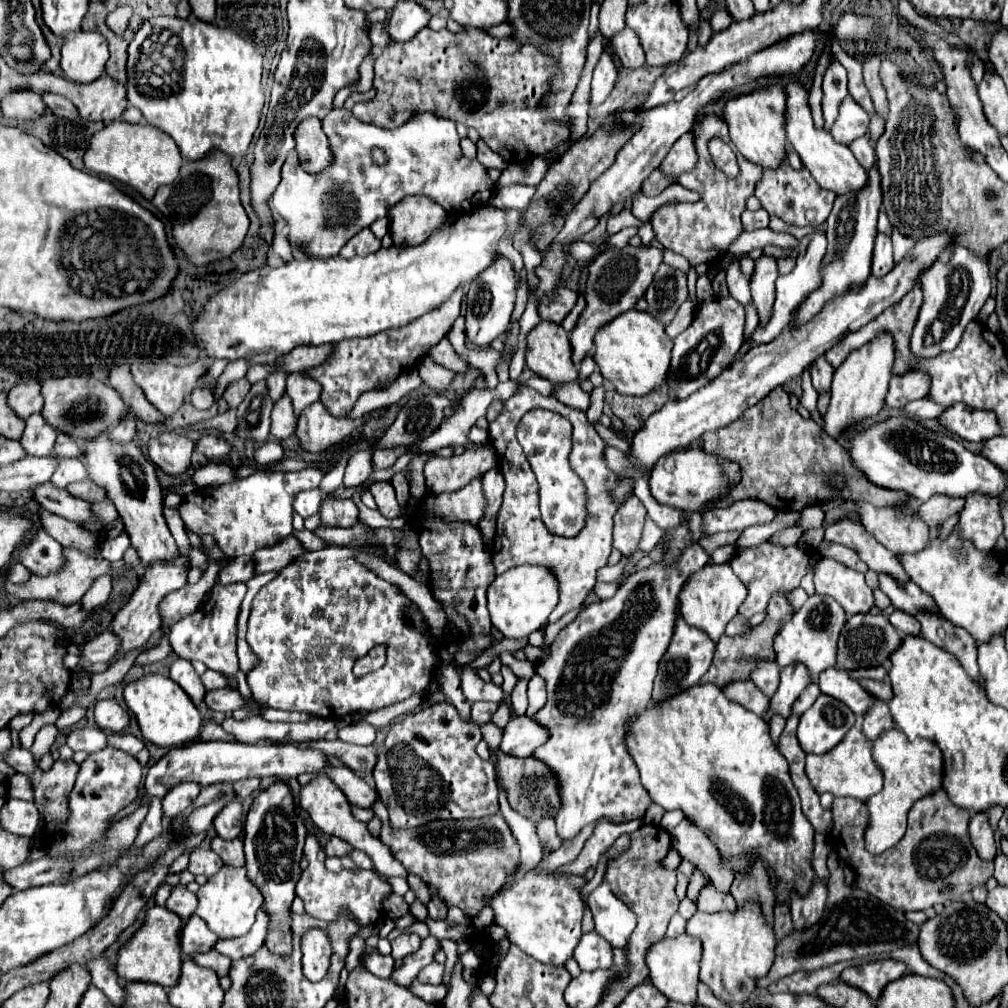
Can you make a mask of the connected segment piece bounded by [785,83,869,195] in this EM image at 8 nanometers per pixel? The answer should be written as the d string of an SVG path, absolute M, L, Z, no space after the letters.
M797 83L787 87L787 113L785 115L787 115L787 125L785 125L787 141L799 153L805 169L809 169L809 173L821 187L833 191L835 195L843 195L849 191L861 191L861 187L865 187L865 183L869 181L867 171L857 163L849 147L843 147L841 143L837 143L823 129L815 129L813 119L811 119L811 109L807 105L807 91Z

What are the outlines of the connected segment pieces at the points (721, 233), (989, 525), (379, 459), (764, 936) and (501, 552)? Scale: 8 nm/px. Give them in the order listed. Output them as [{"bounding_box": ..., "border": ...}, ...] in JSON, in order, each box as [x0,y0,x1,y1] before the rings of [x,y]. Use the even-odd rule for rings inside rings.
[{"bounding_box":[653,117,763,267],"border":[[[705,117],[701,119],[695,127],[695,147],[697,147],[697,155],[699,155],[699,163],[693,171],[683,173],[677,183],[681,183],[683,187],[689,187],[693,191],[697,191],[701,195],[701,199],[697,203],[691,205],[663,205],[653,213],[653,231],[655,231],[655,239],[669,251],[683,255],[693,267],[706,262],[710,263],[713,259],[719,259],[723,253],[727,253],[729,245],[743,233],[743,225],[741,225],[741,213],[745,211],[745,201],[749,195],[753,195],[755,183],[761,179],[763,169],[747,159],[743,159],[741,153],[737,153],[737,161],[739,161],[739,175],[735,179],[727,177],[721,169],[715,167],[707,143],[713,137],[721,137],[725,139],[725,143],[729,143],[729,147],[733,147],[731,139],[729,139],[729,131],[727,131],[727,123],[717,119],[717,117]]]},{"bounding_box":[957,495,1003,551],"border":[[[969,495],[963,511],[959,513],[957,527],[961,539],[971,541],[977,551],[991,551],[997,537],[1003,533],[999,499],[987,495]]]},{"bounding_box":[373,447,407,469],"border":[[[397,447],[397,449],[393,449],[393,451],[377,451],[375,455],[373,455],[373,463],[375,463],[375,469],[383,469],[383,467],[391,467],[395,461],[397,461],[397,457],[405,451],[407,447]]]},{"bounding_box":[687,905,775,1003],"border":[[[757,905],[739,907],[735,915],[729,913],[701,913],[697,911],[687,921],[687,933],[703,941],[701,959],[701,983],[705,983],[713,995],[725,1003],[743,999],[757,989],[757,979],[765,977],[775,959],[775,933],[765,923]]]},{"bounding_box":[489,385,619,623],"border":[[[525,385],[519,387],[517,393],[505,401],[501,415],[489,425],[489,439],[491,439],[491,445],[495,447],[495,453],[497,453],[497,467],[499,467],[499,471],[503,473],[505,483],[507,483],[507,485],[505,485],[505,493],[503,493],[503,503],[501,503],[499,515],[497,515],[497,535],[495,535],[495,539],[493,539],[493,549],[491,549],[491,551],[493,551],[495,569],[497,569],[497,573],[503,573],[503,571],[507,571],[509,567],[527,565],[527,563],[529,563],[529,565],[543,565],[543,567],[549,567],[549,571],[553,571],[555,579],[559,581],[559,603],[557,603],[557,607],[553,609],[553,613],[549,615],[549,623],[555,623],[555,621],[559,621],[567,611],[579,607],[579,605],[585,601],[587,593],[589,593],[589,591],[593,589],[593,585],[595,585],[595,575],[597,575],[597,571],[599,571],[603,565],[607,565],[607,557],[609,557],[609,553],[611,553],[613,515],[615,515],[615,511],[619,509],[619,505],[611,501],[611,497],[607,495],[607,491],[613,487],[617,475],[615,475],[613,471],[609,471],[607,465],[605,465],[605,461],[601,459],[603,449],[605,449],[603,439],[601,439],[601,437],[597,435],[597,431],[587,423],[587,417],[585,417],[583,411],[575,411],[573,407],[563,405],[563,403],[557,401],[555,397],[545,397],[545,395],[533,391],[531,387],[525,387]],[[531,407],[541,407],[541,409],[555,411],[555,413],[567,417],[567,419],[573,423],[573,453],[571,453],[569,461],[571,461],[573,471],[575,471],[575,473],[579,475],[579,479],[585,483],[585,493],[587,493],[587,519],[585,519],[585,527],[583,527],[575,537],[569,537],[569,539],[553,535],[553,533],[545,527],[545,523],[541,523],[539,499],[537,499],[537,479],[535,479],[535,475],[533,475],[533,471],[531,471],[531,467],[529,467],[529,461],[525,459],[525,455],[523,455],[523,451],[521,451],[521,445],[519,445],[517,439],[515,439],[515,427],[517,427],[521,415],[525,415]]]}]

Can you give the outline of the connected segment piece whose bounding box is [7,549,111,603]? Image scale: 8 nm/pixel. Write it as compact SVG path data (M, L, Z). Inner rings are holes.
M65 549L65 557L67 557L67 563L65 563L65 569L57 575L47 575L47 577L39 577L39 575L31 575L31 579L25 583L25 585L11 585L7 583L7 593L13 593L13 597L17 601L23 601L23 599L41 599L41 601L55 601L55 603L79 603L81 597L87 593L87 589L91 587L91 583L105 575L107 571L111 571L111 563L103 557L89 557L89 555L83 555L75 549Z

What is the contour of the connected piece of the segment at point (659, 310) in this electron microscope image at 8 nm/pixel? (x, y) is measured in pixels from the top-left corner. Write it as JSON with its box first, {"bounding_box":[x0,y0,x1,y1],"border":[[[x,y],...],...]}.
{"bounding_box":[645,263,687,325],"border":[[[661,263],[653,283],[645,291],[645,299],[649,303],[647,313],[655,319],[661,319],[663,325],[669,325],[681,303],[687,299],[687,277],[681,271]]]}

